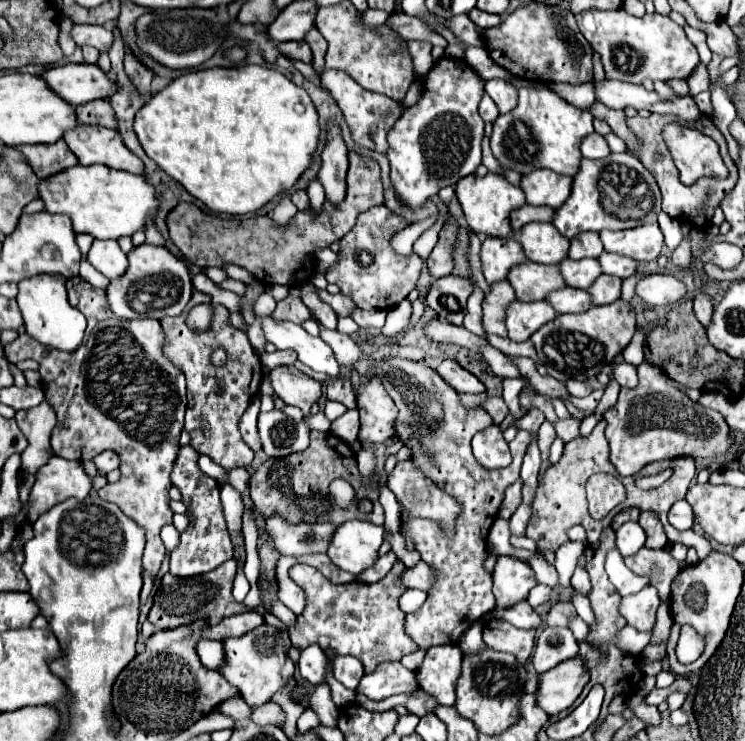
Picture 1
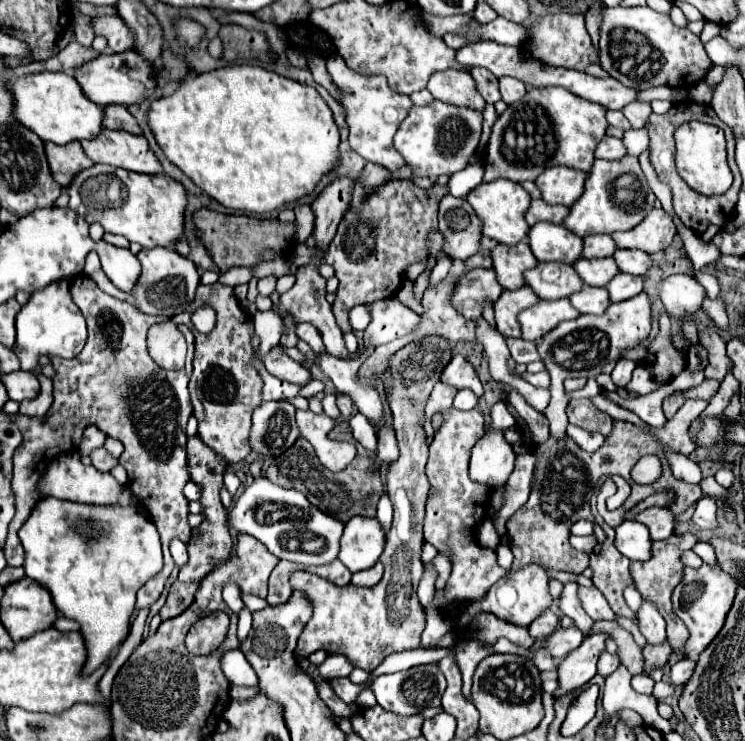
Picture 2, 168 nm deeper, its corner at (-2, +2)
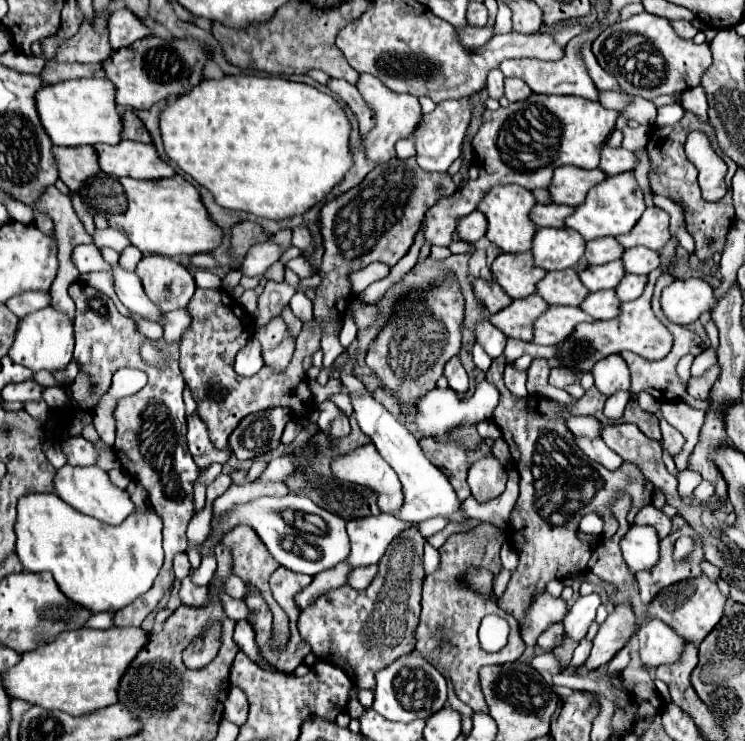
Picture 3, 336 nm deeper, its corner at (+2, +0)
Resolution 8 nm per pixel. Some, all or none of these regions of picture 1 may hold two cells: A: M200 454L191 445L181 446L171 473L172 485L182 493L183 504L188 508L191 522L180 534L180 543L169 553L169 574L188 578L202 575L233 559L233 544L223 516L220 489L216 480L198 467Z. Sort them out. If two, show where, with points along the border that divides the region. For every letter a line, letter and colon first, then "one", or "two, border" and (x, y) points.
A: one

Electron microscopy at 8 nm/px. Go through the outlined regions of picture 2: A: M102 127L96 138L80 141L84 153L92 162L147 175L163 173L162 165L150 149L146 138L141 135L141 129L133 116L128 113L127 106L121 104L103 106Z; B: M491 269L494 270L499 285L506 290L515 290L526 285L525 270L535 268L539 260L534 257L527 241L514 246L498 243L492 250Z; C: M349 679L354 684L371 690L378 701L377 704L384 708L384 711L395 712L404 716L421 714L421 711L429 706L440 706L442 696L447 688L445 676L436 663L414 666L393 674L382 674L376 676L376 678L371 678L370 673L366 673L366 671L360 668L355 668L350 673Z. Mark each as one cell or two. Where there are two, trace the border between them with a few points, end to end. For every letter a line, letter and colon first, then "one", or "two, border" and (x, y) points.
A: two, border (103, 128), (119, 129), (140, 135)
B: one
C: one

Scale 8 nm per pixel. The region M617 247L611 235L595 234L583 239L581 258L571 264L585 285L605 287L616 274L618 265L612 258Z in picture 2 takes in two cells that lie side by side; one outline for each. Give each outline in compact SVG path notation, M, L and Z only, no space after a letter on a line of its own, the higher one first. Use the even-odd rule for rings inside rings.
M595 234L583 239L581 257L586 259L612 257L617 247L611 235Z
M581 257L571 265L584 284L591 287L605 287L620 272L612 257L592 259Z

